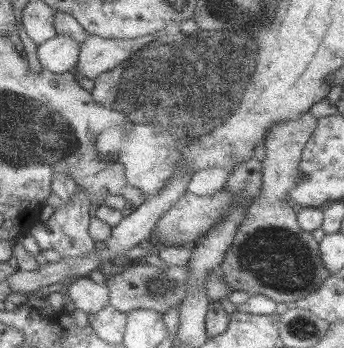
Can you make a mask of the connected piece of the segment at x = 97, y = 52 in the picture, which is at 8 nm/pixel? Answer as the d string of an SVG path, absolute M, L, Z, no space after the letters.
M147 34L140 38L107 39L102 36L91 35L81 45L76 72L80 72L85 78L95 81L100 74L117 68L129 58L130 54L157 36L159 35Z

